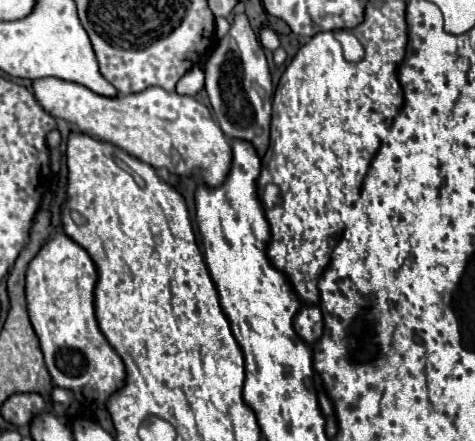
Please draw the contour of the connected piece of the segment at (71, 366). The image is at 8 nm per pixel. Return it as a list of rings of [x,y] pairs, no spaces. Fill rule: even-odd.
[[[66,235],[48,239],[26,269],[28,315],[54,383],[74,391],[78,401],[92,399],[94,405],[102,407],[122,387],[124,363],[98,327],[94,311],[96,283],[98,271],[94,261]]]

